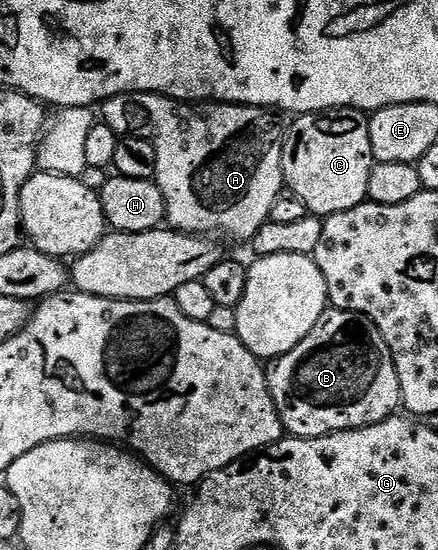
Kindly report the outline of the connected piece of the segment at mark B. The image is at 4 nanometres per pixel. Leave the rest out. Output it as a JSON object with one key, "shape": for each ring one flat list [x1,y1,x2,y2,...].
{"shape":[[326,309,315,329,295,349,279,356,267,374,282,428,298,439,375,425,402,406,399,373,383,333,370,319,354,311]]}

